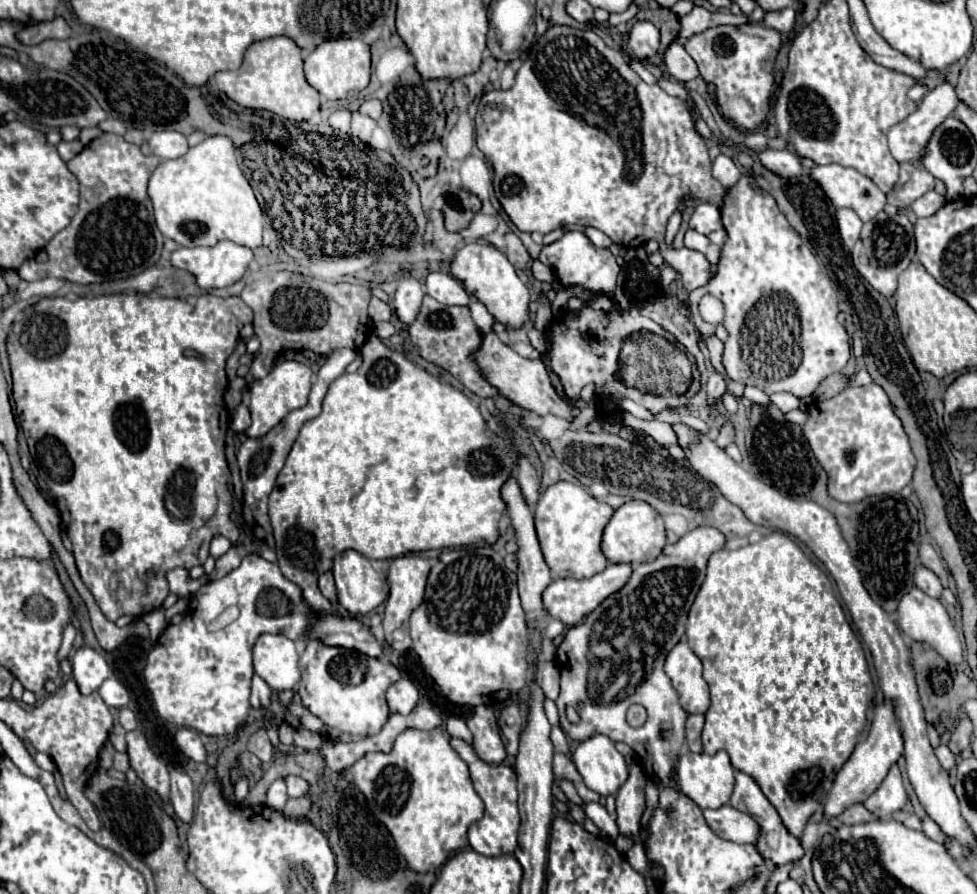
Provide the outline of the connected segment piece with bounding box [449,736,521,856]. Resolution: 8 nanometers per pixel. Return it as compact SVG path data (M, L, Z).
M451 736L449 742L451 742L453 750L461 756L461 760L469 766L475 790L481 796L481 800L485 802L485 816L469 826L469 846L483 856L513 854L517 848L519 828L521 828L521 818L519 818L519 808L517 808L517 778L515 778L513 768L509 768L505 764L499 764L499 766L485 764L483 760L479 760L475 756L475 752L471 750L471 744L461 738Z

